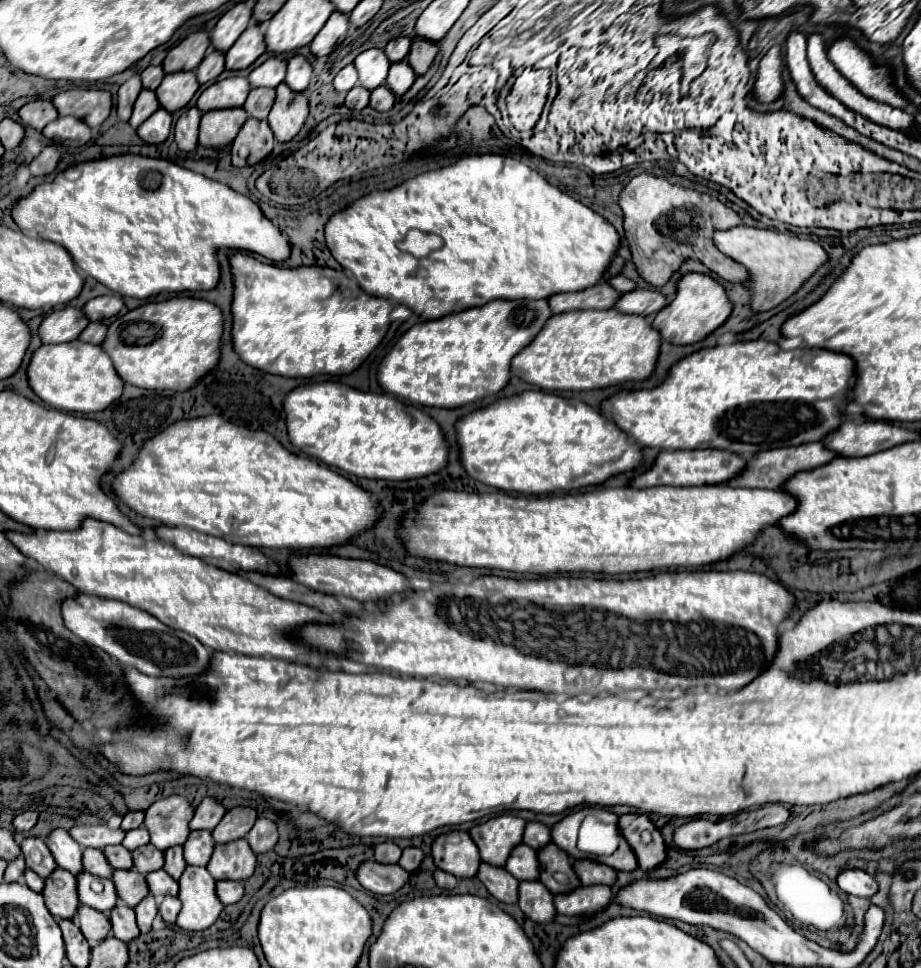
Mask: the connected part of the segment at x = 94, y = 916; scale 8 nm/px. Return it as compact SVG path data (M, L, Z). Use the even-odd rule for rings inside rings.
M85 905L77 907L75 919L77 919L79 927L81 927L81 933L89 941L89 945L97 945L99 941L103 941L107 937L109 929L111 929L109 919L107 919L105 913L95 911L91 907L85 907Z

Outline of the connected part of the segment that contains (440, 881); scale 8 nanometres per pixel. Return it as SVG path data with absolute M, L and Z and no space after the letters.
M435 869L433 879L435 879L435 883L437 883L441 889L453 889L453 887L457 885L457 877L453 877L453 875L449 875L449 873L441 871L441 869Z

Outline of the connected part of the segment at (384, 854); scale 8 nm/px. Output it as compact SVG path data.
M393 841L377 843L373 849L375 849L375 861L379 863L397 863L401 857L401 849Z

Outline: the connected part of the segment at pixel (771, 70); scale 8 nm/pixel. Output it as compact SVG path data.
M777 47L767 51L765 57L761 57L757 77L755 77L753 89L751 89L755 99L767 103L781 95L781 91L783 91L781 61L783 61L783 55L781 55L781 49L777 49Z

